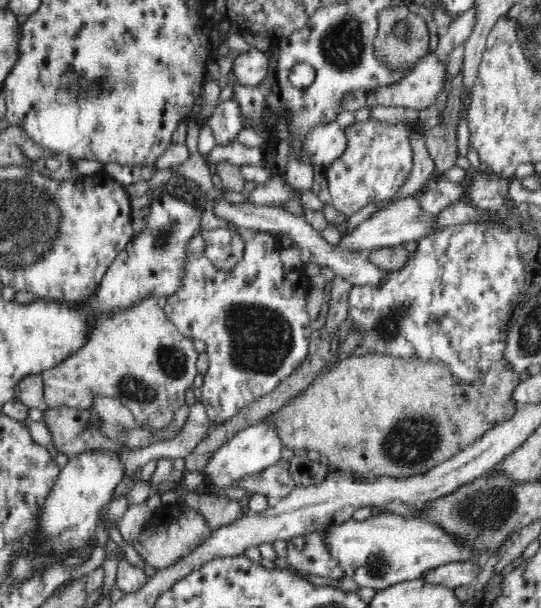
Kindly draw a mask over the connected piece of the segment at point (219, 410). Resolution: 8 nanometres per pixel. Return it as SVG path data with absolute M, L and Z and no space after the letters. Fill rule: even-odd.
M205 209L198 232L186 245L182 284L177 292L163 298L163 310L177 330L190 339L197 338L205 342L209 368L203 376L201 400L211 422L221 425L253 402L259 401L259 398L273 392L281 381L298 370L307 358L308 344L311 342L312 328L309 327L309 312L305 302L308 289L301 285L294 269L288 269L280 260L280 254L265 250L265 233L257 229L241 228ZM218 228L229 229L243 239L243 256L231 270L217 269L204 253L205 245L200 232Z

